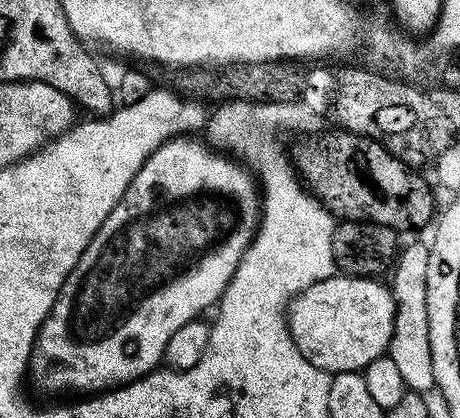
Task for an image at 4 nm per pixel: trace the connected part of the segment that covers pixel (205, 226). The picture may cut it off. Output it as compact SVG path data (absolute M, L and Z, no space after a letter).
M173 137L167 143L163 143L158 150L154 152L148 160L142 165L142 169L138 169L138 173L134 177L134 181L130 181L130 185L126 189L126 193L118 201L118 205L114 205L114 209L106 217L106 221L102 221L102 225L98 229L98 233L90 241L90 245L82 253L82 257L78 261L78 265L66 277L66 281L62 285L62 289L58 293L58 297L54 301L54 305L50 309L50 313L46 317L46 321L41 325L39 331L36 332L36 344L32 347L32 362L30 364L30 379L37 383L44 391L84 391L80 393L99 393L107 391L114 387L123 387L126 383L133 383L135 379L142 378L143 375L149 375L150 372L157 370L161 366L164 358L164 350L166 345L170 345L170 337L174 337L174 333L178 329L182 329L182 325L189 323L191 319L199 319L205 313L204 310L208 306L219 304L220 297L224 290L228 288L228 283L234 277L234 273L238 269L238 265L244 256L244 250L252 244L253 237L256 236L256 229L260 226L261 217L261 188L258 186L257 180L235 158L227 159L227 154L221 153L208 145L207 142L192 139L196 137Z

